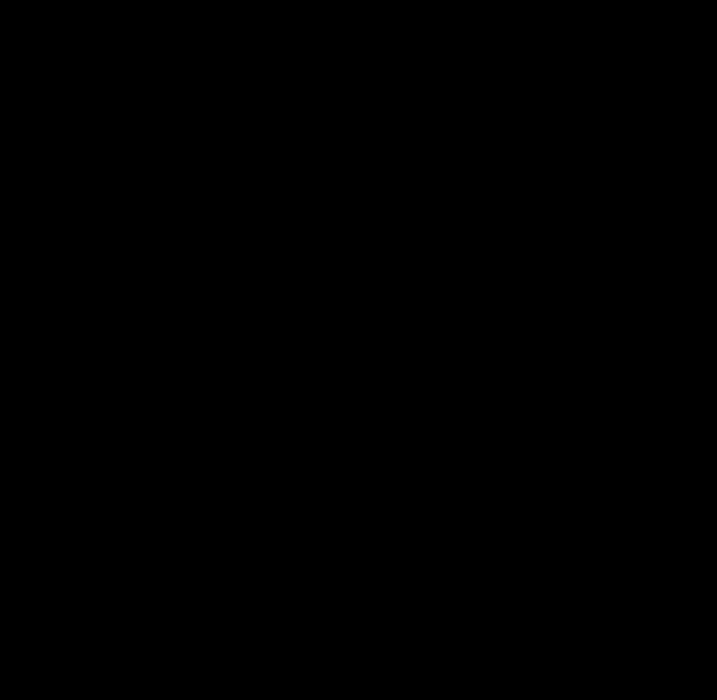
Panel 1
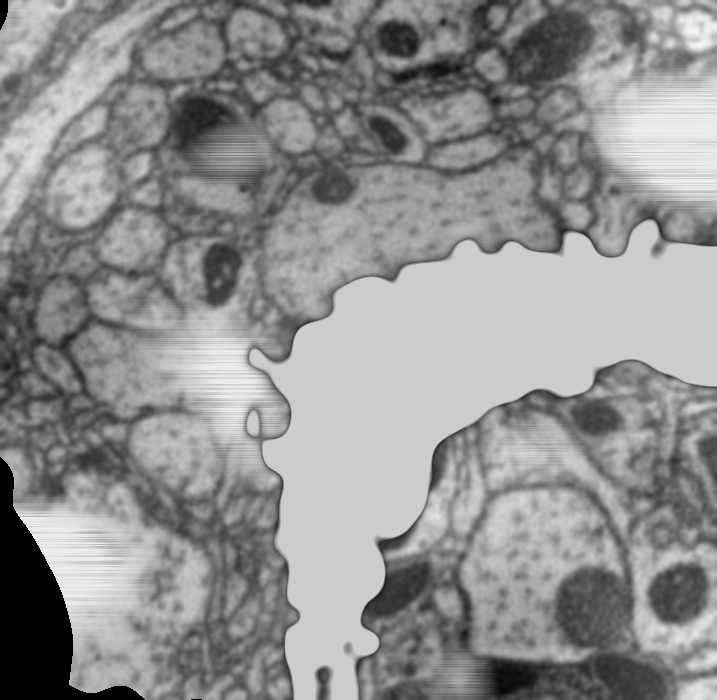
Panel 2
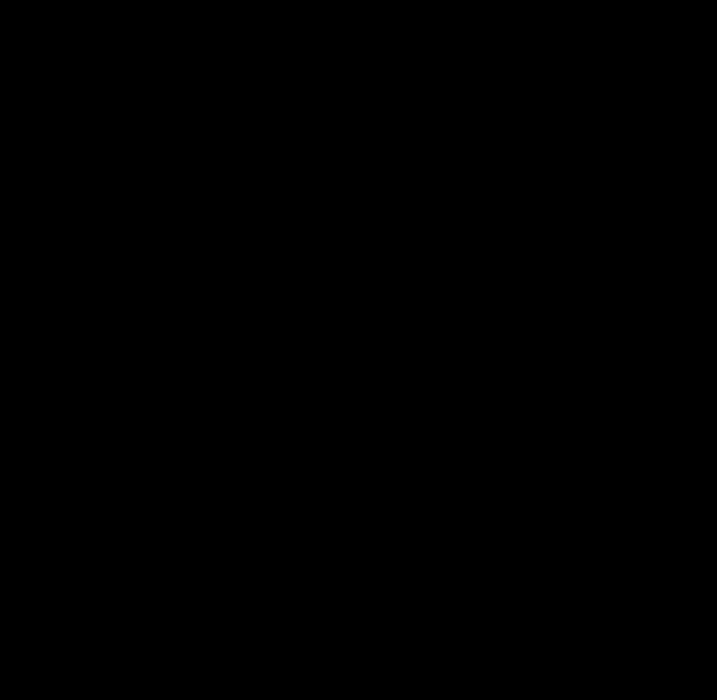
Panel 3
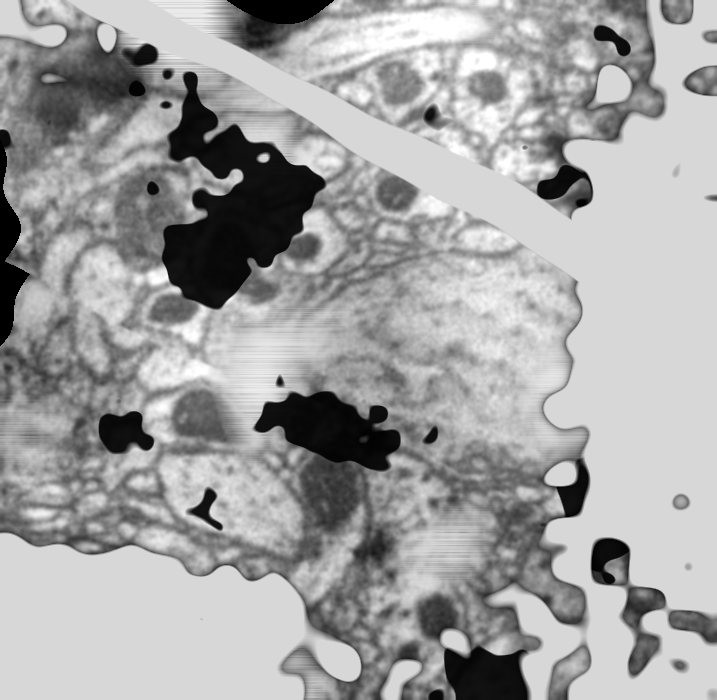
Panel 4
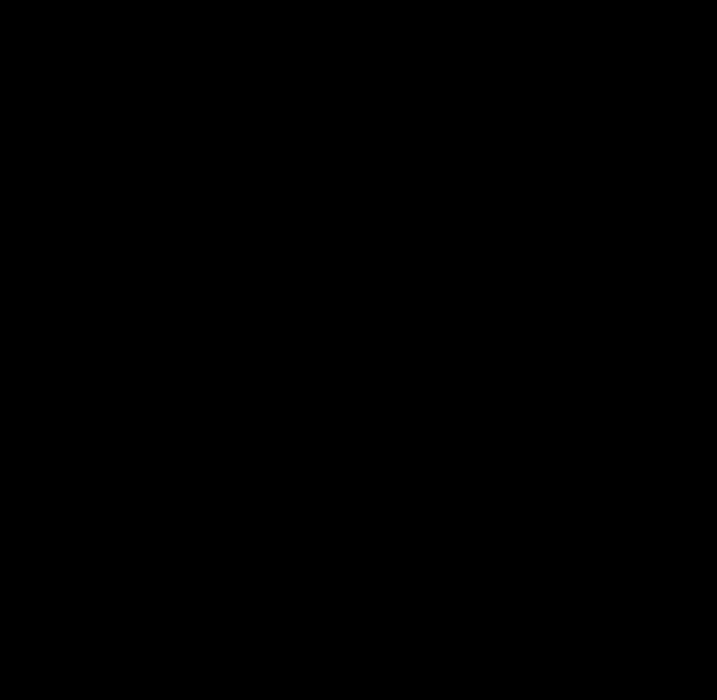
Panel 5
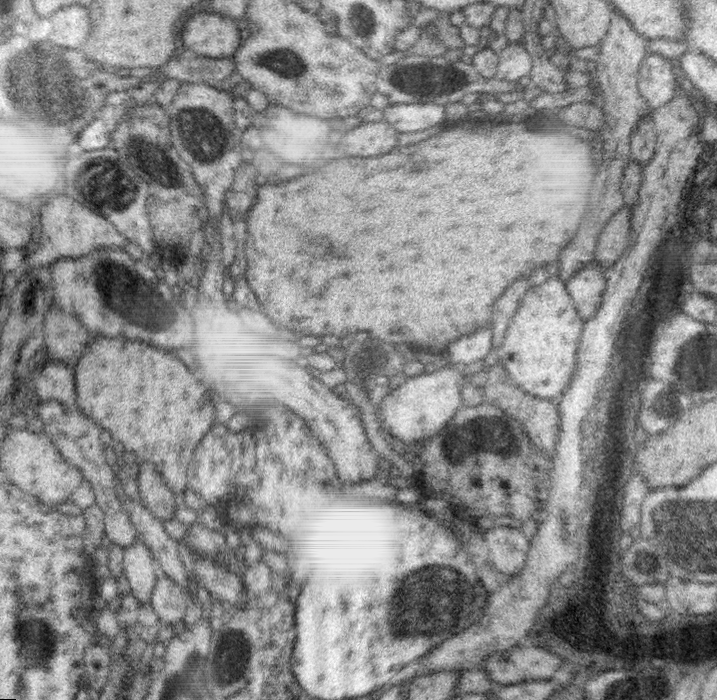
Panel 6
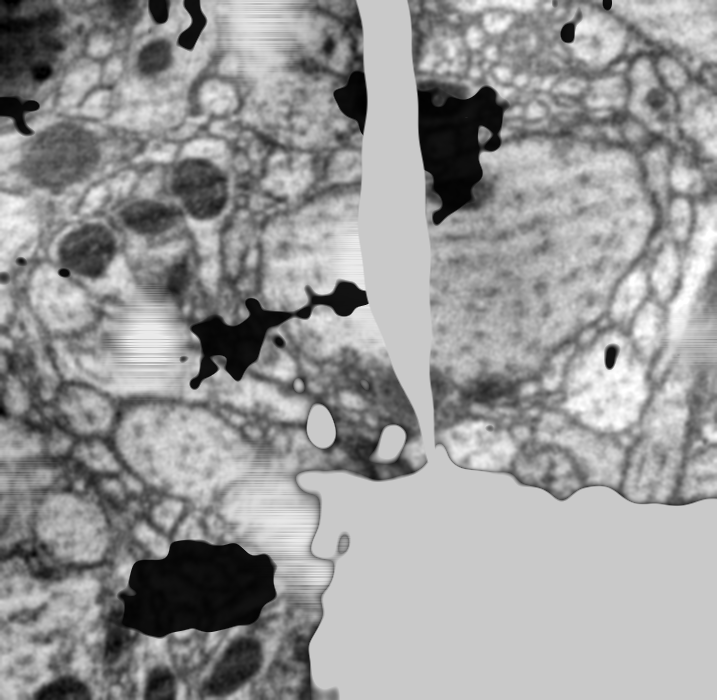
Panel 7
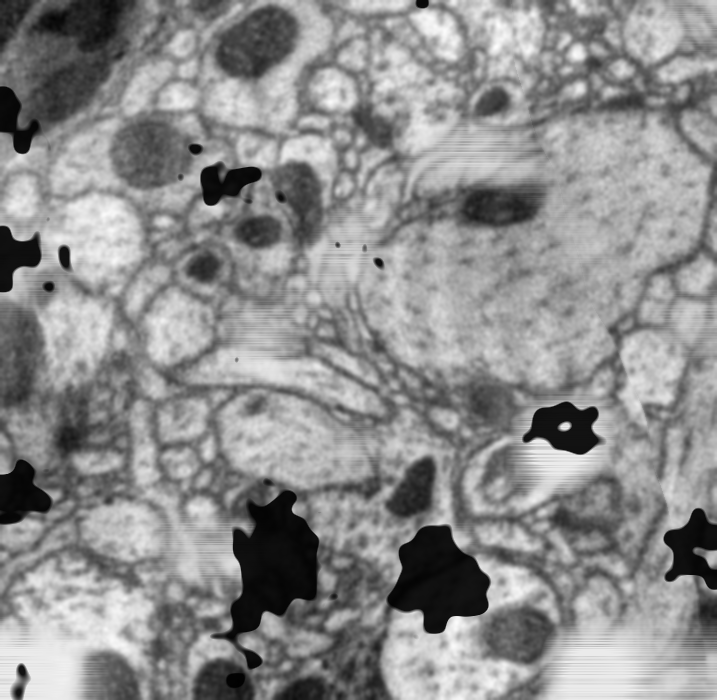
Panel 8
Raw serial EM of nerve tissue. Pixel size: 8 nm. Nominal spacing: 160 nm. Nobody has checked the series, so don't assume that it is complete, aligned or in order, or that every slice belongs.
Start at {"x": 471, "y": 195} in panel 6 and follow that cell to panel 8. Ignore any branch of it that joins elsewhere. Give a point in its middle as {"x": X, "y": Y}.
{"x": 541, "y": 276}

